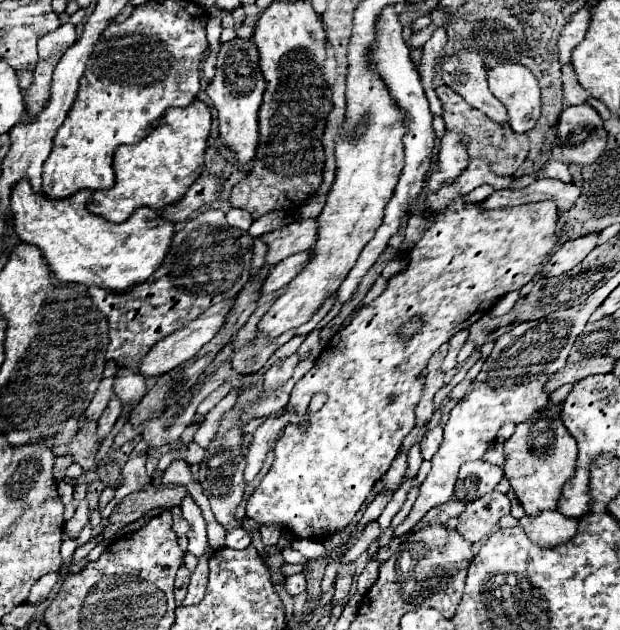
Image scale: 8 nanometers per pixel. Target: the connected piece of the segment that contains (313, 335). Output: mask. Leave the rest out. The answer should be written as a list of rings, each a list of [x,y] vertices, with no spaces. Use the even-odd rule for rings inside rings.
[[[318,326],[316,330],[312,330],[306,338],[304,338],[304,342],[300,344],[300,348],[298,348],[298,356],[300,356],[300,360],[306,360],[306,358],[316,358],[318,354],[320,354],[320,342],[318,342],[318,338],[320,338],[320,330],[322,330],[322,326]]]

